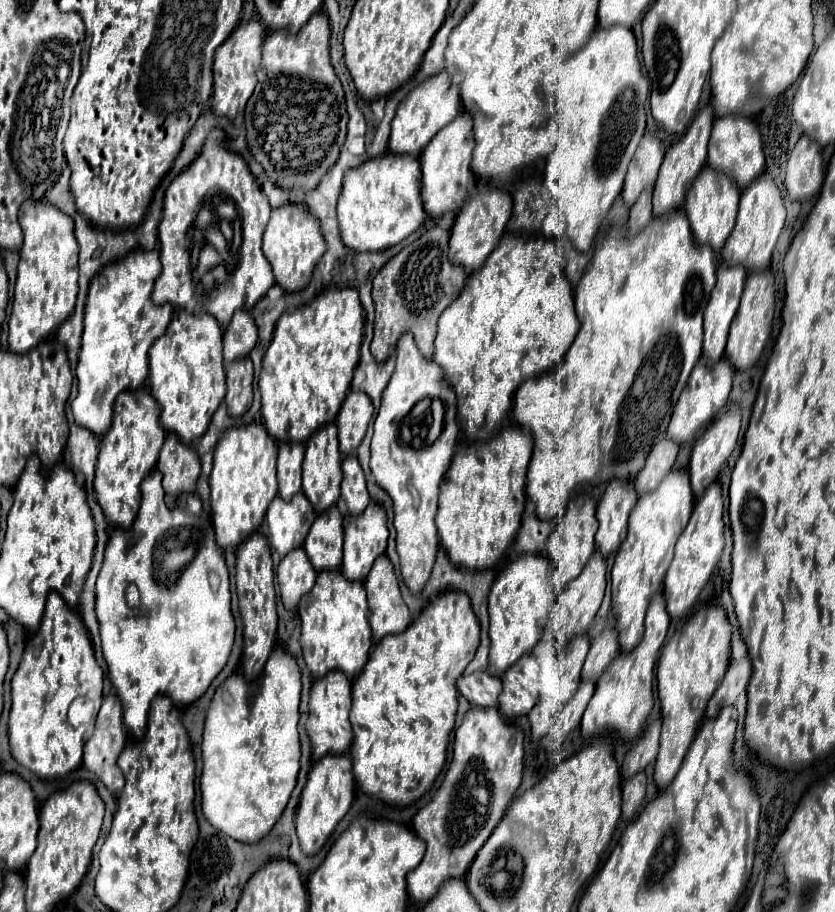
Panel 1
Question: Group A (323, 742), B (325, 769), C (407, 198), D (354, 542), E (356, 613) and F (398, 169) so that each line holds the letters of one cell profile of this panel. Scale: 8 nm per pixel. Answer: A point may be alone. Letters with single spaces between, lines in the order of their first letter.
A
B
C F
D
E

